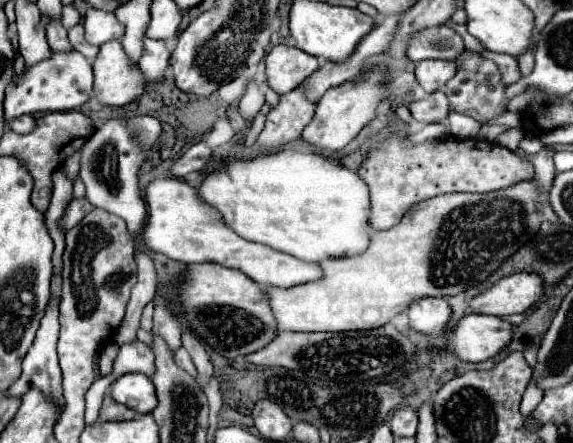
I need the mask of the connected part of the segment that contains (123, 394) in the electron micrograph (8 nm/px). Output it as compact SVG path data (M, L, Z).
M124 374L116 378L110 386L110 396L140 414L150 414L152 408L156 408L154 384L144 374Z

